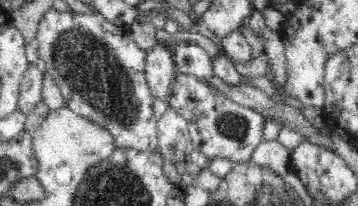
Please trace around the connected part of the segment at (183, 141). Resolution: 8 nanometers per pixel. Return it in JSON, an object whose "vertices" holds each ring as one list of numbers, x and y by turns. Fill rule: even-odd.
{"vertices":[[168,107,165,113,156,120,156,148,163,159,173,162,188,159,188,154,194,149,188,121,179,112]]}

